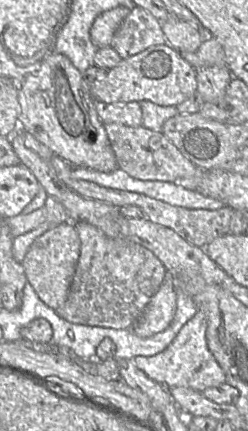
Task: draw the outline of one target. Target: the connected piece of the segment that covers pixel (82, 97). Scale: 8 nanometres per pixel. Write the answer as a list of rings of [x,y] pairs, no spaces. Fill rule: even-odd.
[[[50,52],[39,68],[26,75],[18,85],[19,116],[16,128],[33,135],[72,167],[102,173],[112,173],[118,169],[104,124],[95,108],[95,99],[83,80],[83,73],[69,58]]]

